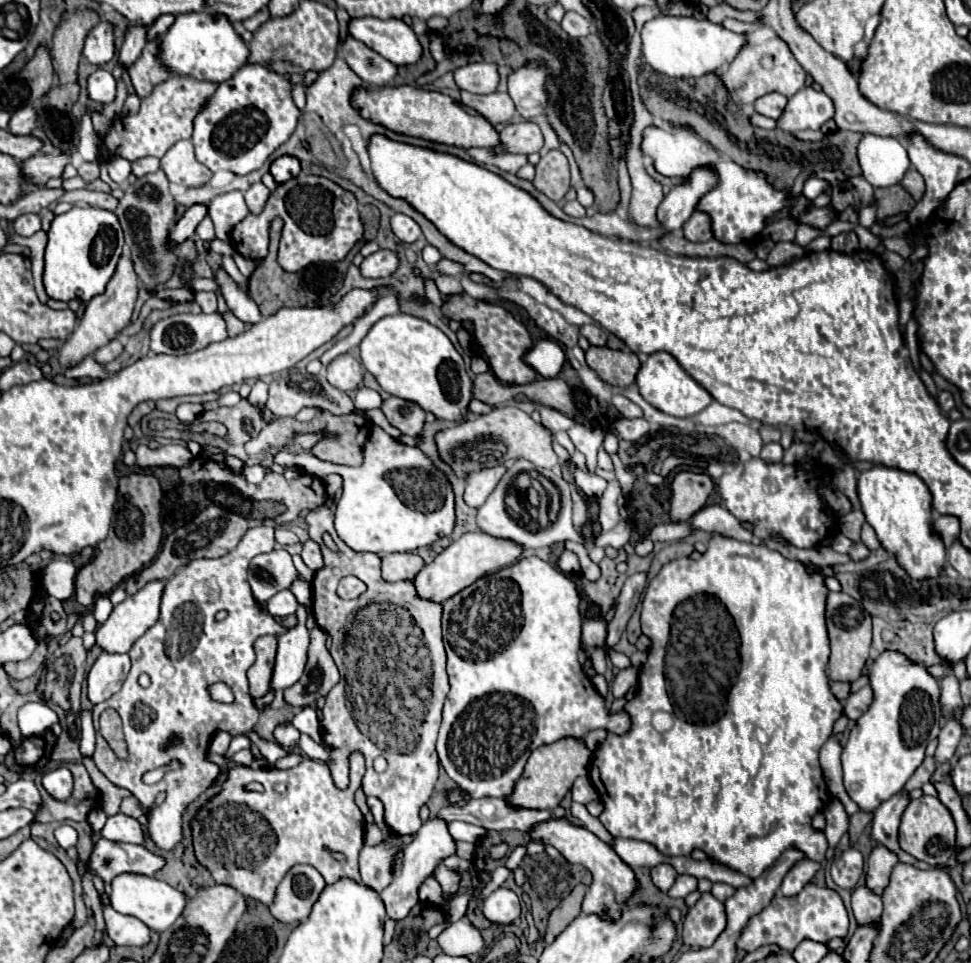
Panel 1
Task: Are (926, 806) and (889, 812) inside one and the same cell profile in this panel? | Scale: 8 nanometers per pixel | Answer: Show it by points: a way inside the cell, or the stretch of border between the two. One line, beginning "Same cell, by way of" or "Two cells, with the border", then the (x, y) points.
Two cells, with the border (910, 800), (903, 811), (903, 815), (901, 815), (898, 830), (899, 845), (903, 851), (910, 853), (915, 859), (925, 863)

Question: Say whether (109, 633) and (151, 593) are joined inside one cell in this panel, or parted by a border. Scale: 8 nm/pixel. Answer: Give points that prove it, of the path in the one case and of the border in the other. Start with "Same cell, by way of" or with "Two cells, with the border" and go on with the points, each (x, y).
Same cell, by way of (136, 619)

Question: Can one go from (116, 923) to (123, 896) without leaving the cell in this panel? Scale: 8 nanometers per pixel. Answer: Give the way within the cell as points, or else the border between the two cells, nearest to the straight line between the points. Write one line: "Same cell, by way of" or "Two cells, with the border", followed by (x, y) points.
Two cells, with the border (109, 894), (109, 900), (115, 911), (137, 917), (152, 932)

